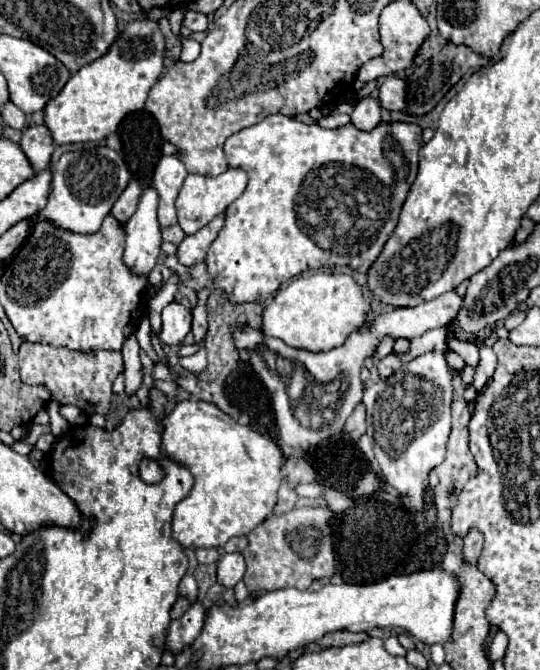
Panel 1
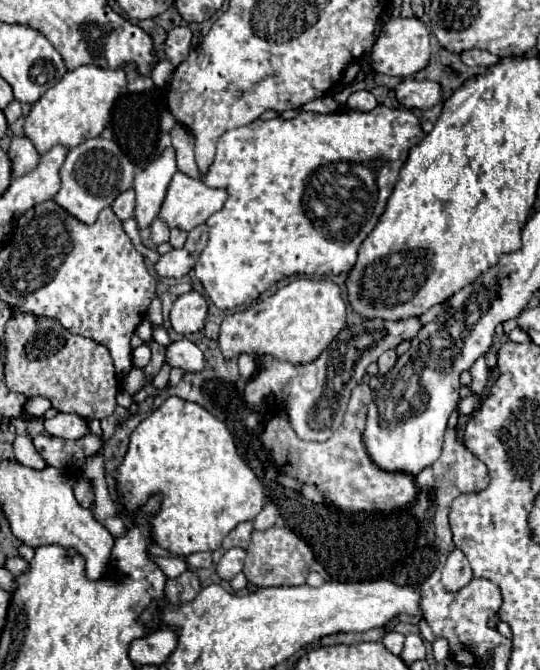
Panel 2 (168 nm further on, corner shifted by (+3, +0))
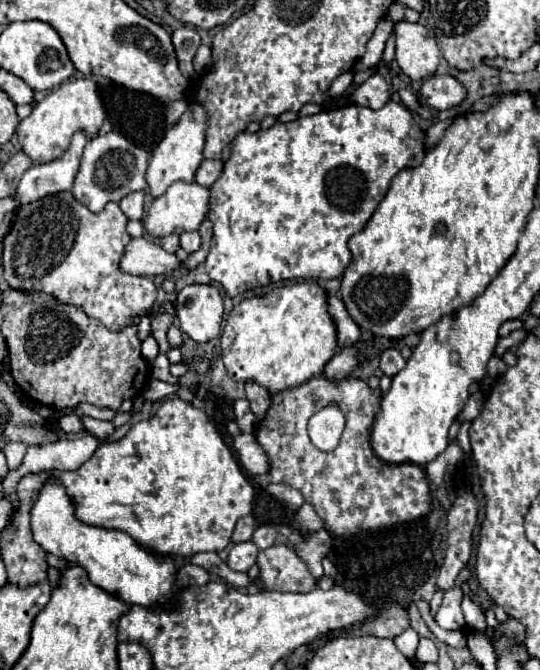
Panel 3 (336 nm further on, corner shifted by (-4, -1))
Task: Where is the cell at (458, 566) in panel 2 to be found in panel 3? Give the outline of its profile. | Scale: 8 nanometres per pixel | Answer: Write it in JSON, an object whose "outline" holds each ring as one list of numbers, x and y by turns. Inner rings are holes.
{"outline":[[466,565,466,567,458,573,454,585,446,591,446,595,444,595,444,599,442,599,442,605,440,605,440,609,438,609,438,615,436,615,436,623,438,623,442,629,450,629,450,631,452,631,452,629,464,629,466,621,464,621,464,613,462,613,462,597,464,597,462,585,464,585,464,583,470,583,470,575,472,575,472,571,470,571,470,567]]}

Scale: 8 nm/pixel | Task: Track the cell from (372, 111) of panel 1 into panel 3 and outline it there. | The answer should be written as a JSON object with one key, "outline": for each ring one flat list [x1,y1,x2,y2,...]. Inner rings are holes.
{"outline":[[372,75,366,79,354,93,352,93,352,103,370,107,370,109,382,109,384,103,388,101,388,85,382,75]]}

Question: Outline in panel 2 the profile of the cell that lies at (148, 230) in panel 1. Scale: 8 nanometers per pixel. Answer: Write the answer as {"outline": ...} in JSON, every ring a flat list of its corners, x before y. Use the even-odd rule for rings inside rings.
{"outline":[[165,148,153,162,147,164,145,170,141,170,135,176,135,192,137,192,137,206,135,206,135,220,137,224,149,226,163,204,167,186,171,182,171,176,177,172,175,162,175,148]]}

